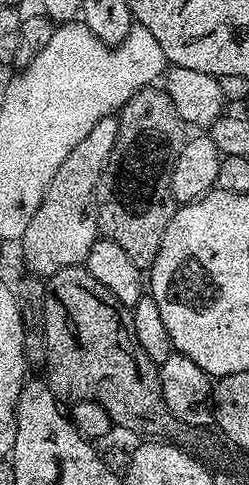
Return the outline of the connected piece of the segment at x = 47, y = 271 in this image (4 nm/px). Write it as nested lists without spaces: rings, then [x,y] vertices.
[[[114,115],[101,118],[101,122],[97,122],[97,126],[93,126],[93,130],[89,130],[89,134],[85,134],[85,138],[81,138],[81,142],[77,142],[77,146],[73,146],[73,150],[69,154],[69,158],[65,158],[65,162],[61,162],[61,166],[53,174],[53,178],[47,184],[47,189],[43,192],[41,202],[37,206],[37,210],[31,218],[29,218],[29,226],[25,226],[25,234],[21,241],[21,247],[23,247],[23,260],[28,264],[32,273],[38,274],[44,278],[52,276],[57,270],[62,268],[73,268],[82,265],[86,261],[89,250],[93,250],[97,239],[97,220],[93,215],[93,208],[91,212],[91,195],[95,192],[95,187],[99,184],[99,179],[103,176],[103,156],[107,156],[116,151],[119,142],[119,122]]]

